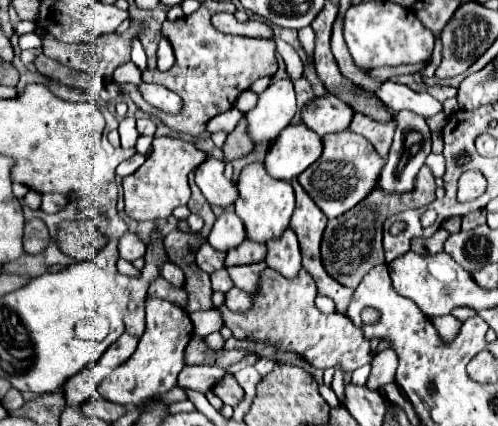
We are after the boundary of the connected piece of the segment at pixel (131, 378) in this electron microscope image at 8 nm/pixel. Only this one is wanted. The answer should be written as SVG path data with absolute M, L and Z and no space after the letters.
M148 296L146 298L146 330L140 336L134 356L130 356L130 360L126 360L126 364L118 366L108 378L104 378L102 384L98 386L98 392L106 400L128 406L128 408L140 406L148 398L168 392L172 386L176 386L176 376L184 366L184 350L186 350L192 334L194 334L192 320L184 312L184 308L180 308L168 300Z

